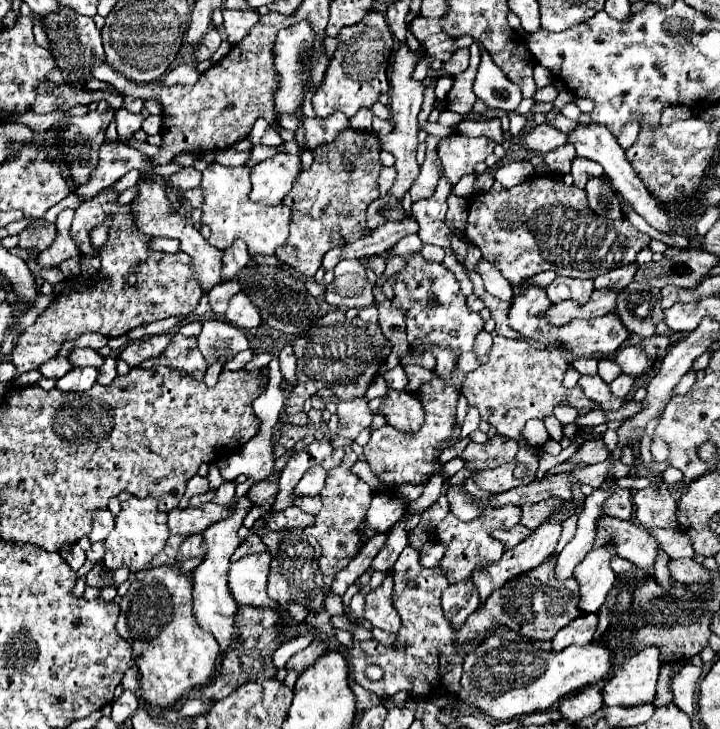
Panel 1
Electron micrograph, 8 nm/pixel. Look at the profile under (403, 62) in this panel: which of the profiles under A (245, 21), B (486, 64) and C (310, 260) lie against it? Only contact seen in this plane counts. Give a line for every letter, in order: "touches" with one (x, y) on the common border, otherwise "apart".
A: apart
B: apart
C: touches (380, 144)

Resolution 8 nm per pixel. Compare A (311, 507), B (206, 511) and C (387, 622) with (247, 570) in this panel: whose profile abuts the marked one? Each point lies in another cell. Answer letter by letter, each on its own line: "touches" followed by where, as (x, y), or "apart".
A: apart
B: apart
C: apart

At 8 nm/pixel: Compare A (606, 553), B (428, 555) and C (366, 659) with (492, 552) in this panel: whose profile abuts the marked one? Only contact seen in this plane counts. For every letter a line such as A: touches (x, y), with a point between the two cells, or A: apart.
A: apart
B: touches (444, 551)
C: touches (444, 574)

